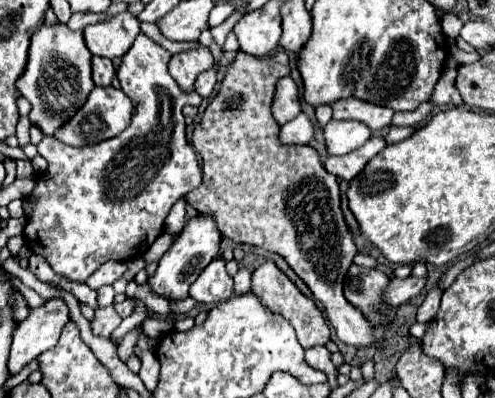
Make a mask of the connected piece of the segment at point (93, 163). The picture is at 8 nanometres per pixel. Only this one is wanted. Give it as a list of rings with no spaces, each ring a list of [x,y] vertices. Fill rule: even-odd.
[[[139,32],[117,70],[121,90],[135,106],[131,124],[119,136],[87,148],[71,148],[51,136],[45,136],[37,144],[39,154],[49,162],[49,166],[45,170],[45,178],[39,176],[39,184],[33,190],[37,202],[33,204],[33,216],[27,220],[23,238],[35,254],[45,256],[51,268],[69,280],[85,282],[107,260],[127,262],[143,256],[143,252],[163,234],[163,224],[171,206],[201,184],[203,172],[187,142],[187,126],[181,114],[181,108],[191,104],[191,96],[183,96],[177,84],[171,84],[171,74],[167,70],[169,60],[171,54],[163,46],[151,42],[147,34]]]

